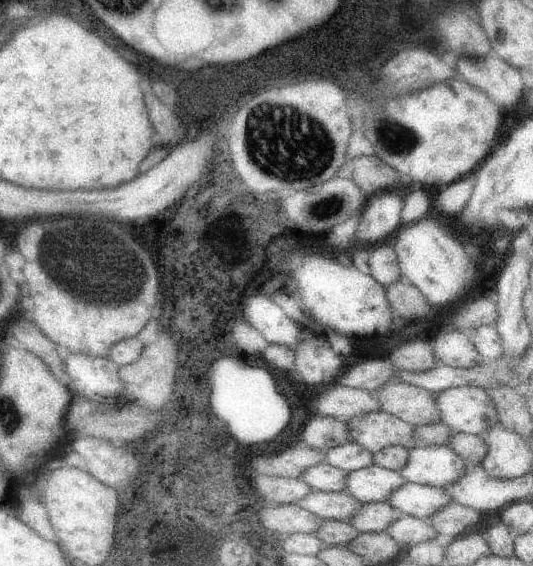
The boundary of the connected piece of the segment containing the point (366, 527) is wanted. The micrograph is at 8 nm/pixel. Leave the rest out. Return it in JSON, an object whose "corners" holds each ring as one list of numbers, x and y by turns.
{"corners":[[379,502,379,504,365,504,363,512,359,516,355,516,353,520,349,520,349,524,353,524,355,528,361,530,361,534,381,534,385,532,395,520,403,518,405,514,397,508,393,508,387,502]]}

